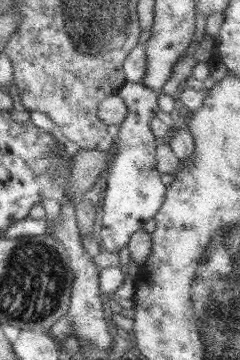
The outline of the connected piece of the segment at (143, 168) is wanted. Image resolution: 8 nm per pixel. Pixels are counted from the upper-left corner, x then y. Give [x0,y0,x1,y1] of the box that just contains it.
[101,81,167,253]

